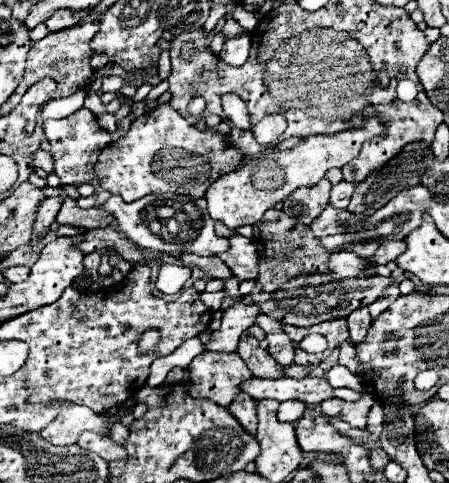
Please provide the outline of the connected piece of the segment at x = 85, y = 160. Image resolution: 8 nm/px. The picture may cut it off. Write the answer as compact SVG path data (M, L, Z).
M80 108L74 114L60 118L60 120L44 120L44 134L52 146L52 158L54 158L54 172L60 176L62 184L72 184L72 186L80 186L84 182L90 184L98 184L98 178L92 170L88 170L88 166L96 164L96 156L100 154L102 148L106 148L112 138L110 132L102 130L96 124L96 116L88 110L88 108Z

